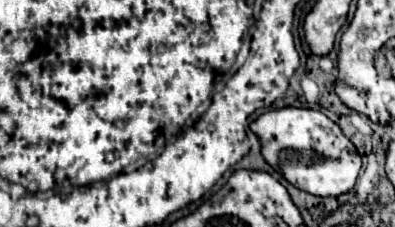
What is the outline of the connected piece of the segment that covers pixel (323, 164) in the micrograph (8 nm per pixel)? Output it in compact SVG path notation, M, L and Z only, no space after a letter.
M280 108L258 116L250 130L262 144L264 160L278 170L292 186L314 196L340 196L354 186L362 160L340 126L318 110Z

